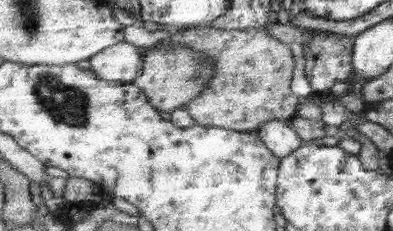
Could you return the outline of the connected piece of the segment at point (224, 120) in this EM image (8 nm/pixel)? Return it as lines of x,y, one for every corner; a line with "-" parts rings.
213,26
186,29
175,33
160,44
181,44
203,57
208,57
217,68
211,85
187,108
192,118
209,127
233,129
239,132
255,132
271,120
292,121
299,114
304,101
291,90
295,74
295,54
290,46
271,35
267,27
233,30

